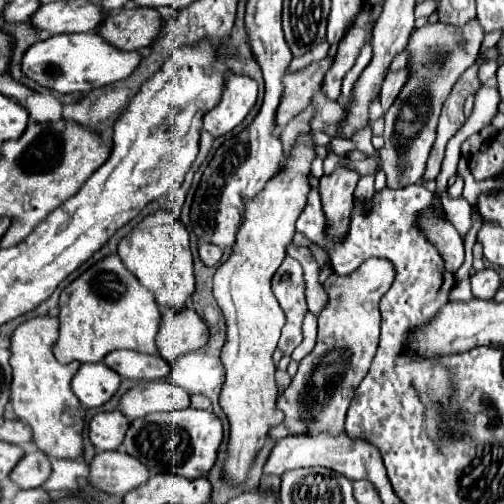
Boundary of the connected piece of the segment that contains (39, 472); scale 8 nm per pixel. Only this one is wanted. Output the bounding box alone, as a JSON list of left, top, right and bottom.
[11,450,51,488]

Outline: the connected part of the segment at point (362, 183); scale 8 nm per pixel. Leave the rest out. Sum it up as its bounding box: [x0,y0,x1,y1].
[355,174,375,202]

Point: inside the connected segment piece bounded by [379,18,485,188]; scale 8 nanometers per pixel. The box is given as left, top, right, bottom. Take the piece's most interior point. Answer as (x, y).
(438, 55)

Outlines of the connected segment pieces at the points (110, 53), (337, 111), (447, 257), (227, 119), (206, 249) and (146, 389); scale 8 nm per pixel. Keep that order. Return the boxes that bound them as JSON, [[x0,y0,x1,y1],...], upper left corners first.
[[21,32,139,94],[309,92,345,138],[425,216,465,273],[203,70,257,136],[199,242,223,266],[119,380,189,420]]

